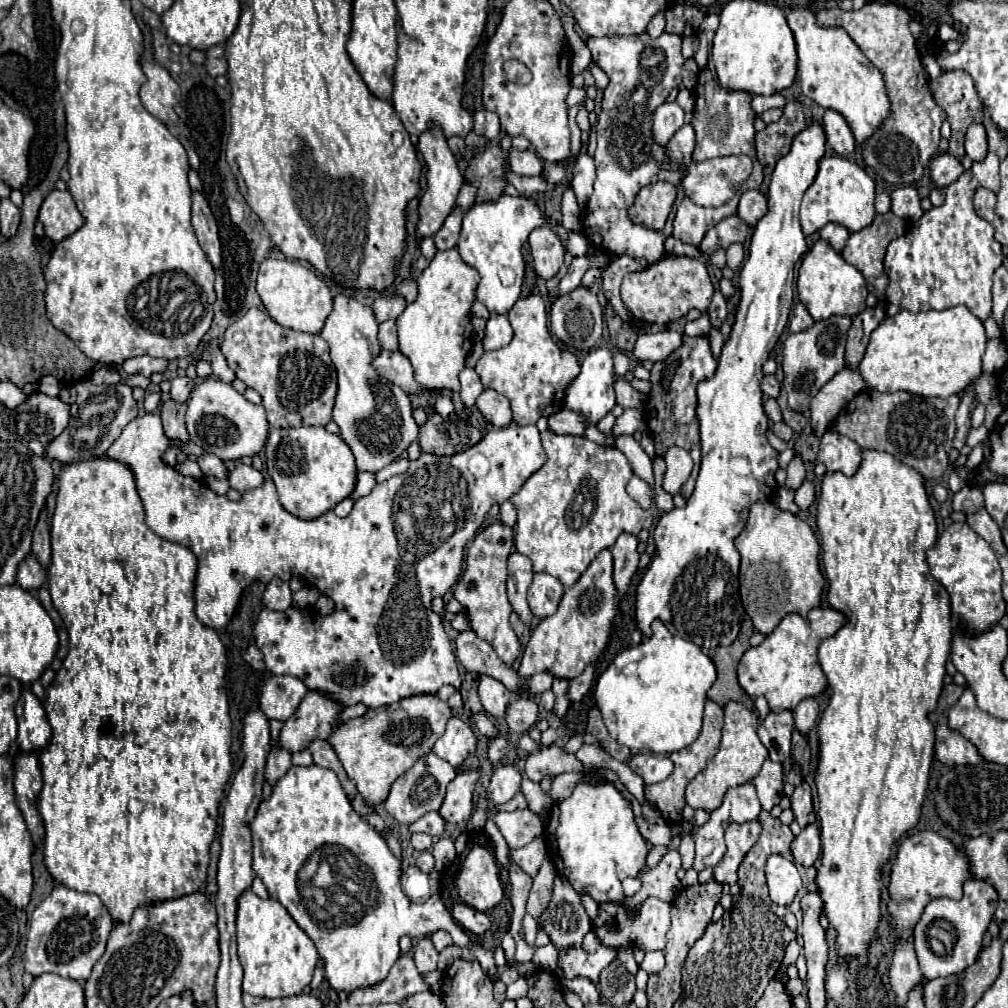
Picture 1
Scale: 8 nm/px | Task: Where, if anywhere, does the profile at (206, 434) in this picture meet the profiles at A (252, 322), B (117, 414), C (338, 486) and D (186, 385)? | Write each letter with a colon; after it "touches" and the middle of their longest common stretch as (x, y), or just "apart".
A: touches (265, 415)
B: apart
C: touches (266, 441)
D: touches (190, 393)

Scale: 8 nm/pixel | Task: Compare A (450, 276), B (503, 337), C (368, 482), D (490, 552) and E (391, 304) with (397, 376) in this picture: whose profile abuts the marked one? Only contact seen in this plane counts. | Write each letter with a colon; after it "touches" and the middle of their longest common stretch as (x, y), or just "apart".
A: touches (412, 369)
B: apart
C: apart
D: apart
E: apart

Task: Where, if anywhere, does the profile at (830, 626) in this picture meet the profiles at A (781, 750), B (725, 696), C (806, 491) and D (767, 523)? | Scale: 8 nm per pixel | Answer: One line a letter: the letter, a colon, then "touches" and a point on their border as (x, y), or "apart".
A: touches (781, 709)
B: touches (737, 675)
C: apart
D: touches (791, 613)

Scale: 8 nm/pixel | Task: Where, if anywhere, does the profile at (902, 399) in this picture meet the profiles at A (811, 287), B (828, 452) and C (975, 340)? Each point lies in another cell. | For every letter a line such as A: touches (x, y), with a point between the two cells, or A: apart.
A: apart
B: touches (846, 435)
C: touches (912, 393)

